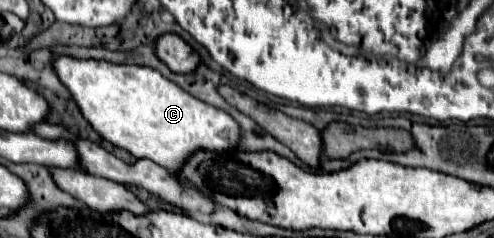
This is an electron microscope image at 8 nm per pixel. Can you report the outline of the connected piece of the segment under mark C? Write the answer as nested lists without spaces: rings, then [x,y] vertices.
[[[57,56],[53,66],[61,82],[69,86],[87,122],[105,140],[129,150],[135,158],[149,158],[169,172],[179,172],[197,150],[225,152],[239,148],[241,128],[233,116],[197,100],[149,66],[75,60],[69,56]]]

